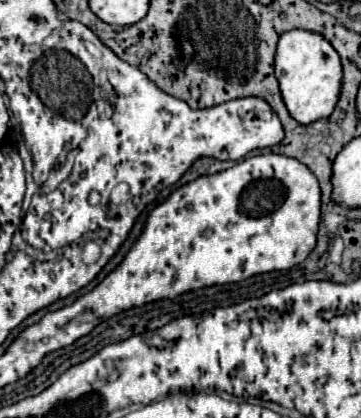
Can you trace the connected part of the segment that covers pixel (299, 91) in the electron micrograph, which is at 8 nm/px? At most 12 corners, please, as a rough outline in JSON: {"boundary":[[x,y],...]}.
{"boundary":[[317,33],[279,37],[275,77],[297,123],[333,113],[339,55]]}

